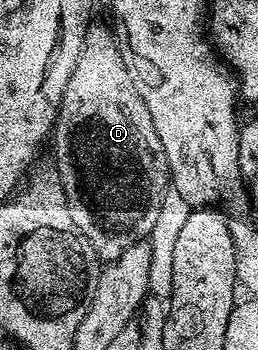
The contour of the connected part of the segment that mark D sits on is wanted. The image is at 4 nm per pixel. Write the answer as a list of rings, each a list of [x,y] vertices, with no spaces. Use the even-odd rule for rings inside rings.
[[[88,25],[83,50],[74,55],[75,67],[70,67],[67,76],[59,114],[55,118],[53,166],[65,188],[73,224],[81,236],[93,244],[96,259],[108,263],[125,252],[125,248],[148,237],[157,219],[162,193],[169,187],[169,175],[161,136],[157,136],[153,116],[149,116],[149,108],[145,108],[145,100],[141,100],[141,92],[137,92],[137,84],[133,84],[129,76],[116,31],[112,27],[110,30],[107,26],[95,25]]]

